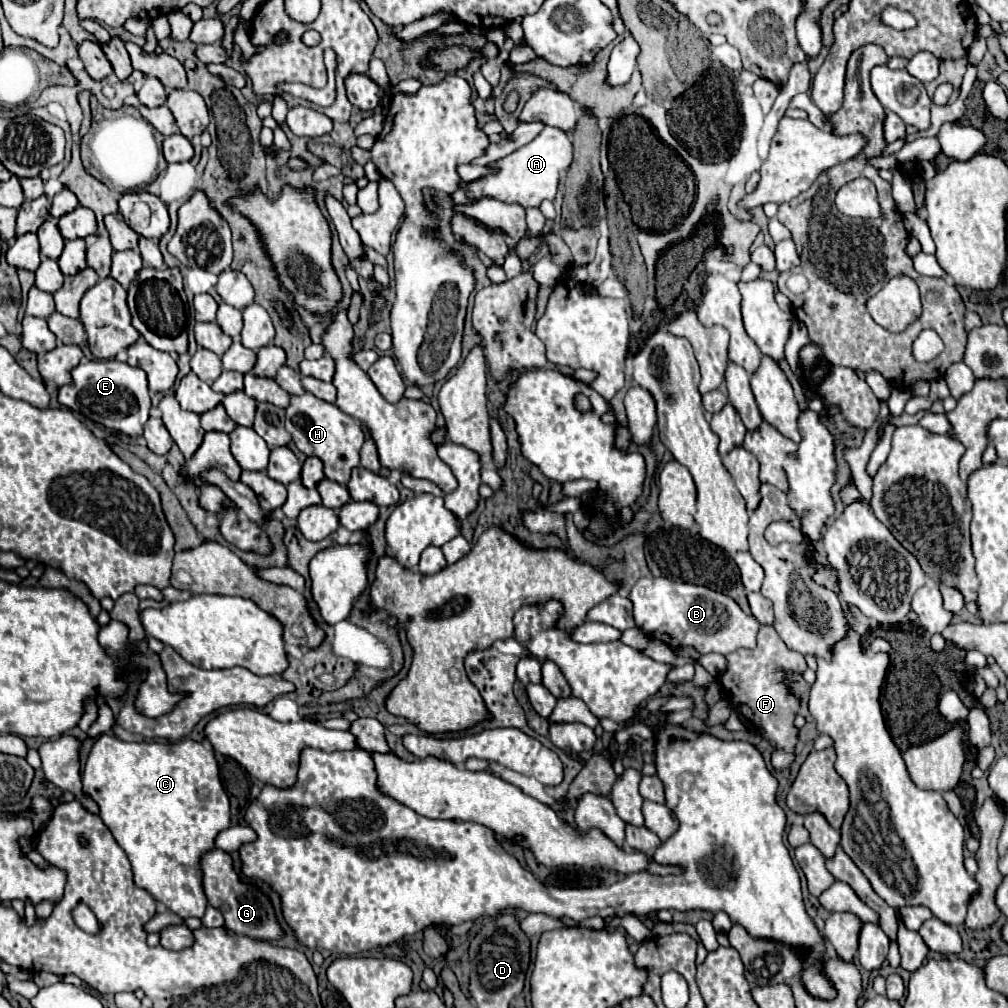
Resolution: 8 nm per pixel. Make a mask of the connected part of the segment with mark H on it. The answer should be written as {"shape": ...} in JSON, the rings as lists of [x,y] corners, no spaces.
{"shape":[[[305,392],[303,396],[291,396],[291,404],[287,406],[285,426],[295,446],[305,456],[317,456],[325,464],[325,478],[341,486],[349,482],[351,470],[359,466],[359,450],[365,442],[359,420],[351,418],[343,410],[339,410],[335,404],[323,402],[315,398],[311,392]]]}

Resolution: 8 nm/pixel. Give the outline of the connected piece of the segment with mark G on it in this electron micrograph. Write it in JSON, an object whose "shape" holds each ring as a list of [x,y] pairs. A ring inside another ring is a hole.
{"shape":[[[211,850],[201,858],[201,872],[203,872],[203,890],[207,902],[217,908],[225,918],[225,928],[235,934],[245,934],[257,940],[275,940],[281,936],[281,928],[275,920],[275,912],[265,896],[261,896],[255,886],[243,884],[233,870],[233,860],[223,850]]]}

